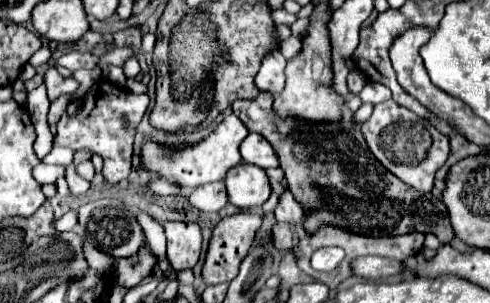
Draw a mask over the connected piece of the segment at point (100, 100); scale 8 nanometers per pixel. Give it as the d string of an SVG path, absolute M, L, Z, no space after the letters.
M98 82L86 92L82 112L78 112L78 116L64 114L60 118L54 146L68 146L72 150L90 148L104 158L104 178L112 184L120 182L130 174L134 134L140 120L148 112L148 106L148 94L132 94L126 88L122 90L116 86L106 86L106 82Z

